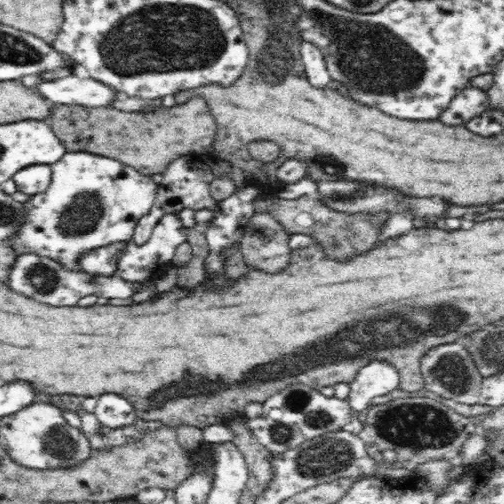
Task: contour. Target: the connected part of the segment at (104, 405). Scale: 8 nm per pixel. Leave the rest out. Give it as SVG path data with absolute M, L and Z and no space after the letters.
M118 394L98 396L94 414L99 423L104 425L104 429L121 429L138 421L132 403Z

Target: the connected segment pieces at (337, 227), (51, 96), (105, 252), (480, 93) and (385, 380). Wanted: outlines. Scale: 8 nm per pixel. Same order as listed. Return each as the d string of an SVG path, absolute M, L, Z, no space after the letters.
M267 193L263 196L257 197L255 202L256 213L268 212L274 216L274 219L288 231L288 234L306 234L311 236L314 242L319 243L324 247L324 251L330 252L328 258L352 258L356 254L364 254L368 252L374 242L376 242L378 235L386 220L390 218L388 213L379 213L378 215L346 215L338 211L334 211L320 203L312 196L301 196L297 200L282 200L278 201L267 200Z
M70 72L60 74L52 81L42 81L35 90L54 106L80 105L88 108L106 108L106 106L111 106L112 100L124 96L124 94L118 94L117 90L111 86L94 80L92 77L82 79Z
M114 243L90 252L84 252L80 256L80 267L83 272L90 275L112 277L116 275L116 266L118 258L124 252L126 243Z
M468 86L456 94L448 108L440 113L438 119L442 124L448 126L460 126L480 116L489 107L486 91Z
M372 361L362 366L349 384L348 404L353 412L363 415L374 396L390 394L399 388L400 377L395 366L386 361Z

